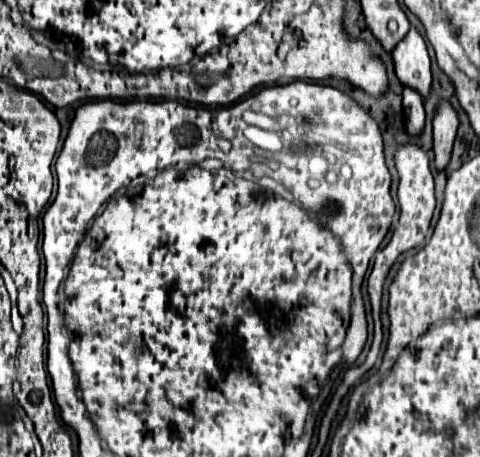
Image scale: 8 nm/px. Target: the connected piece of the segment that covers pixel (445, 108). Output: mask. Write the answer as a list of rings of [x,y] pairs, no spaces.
[[[442,103],[434,117],[434,167],[436,171],[444,171],[450,161],[456,129],[458,129],[458,117],[454,109],[448,103]]]

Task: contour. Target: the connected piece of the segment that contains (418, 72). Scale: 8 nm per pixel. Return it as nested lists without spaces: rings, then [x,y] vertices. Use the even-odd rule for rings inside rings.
[[[414,27],[408,31],[404,41],[396,45],[392,57],[394,57],[394,71],[400,83],[414,89],[416,93],[422,95],[422,99],[426,99],[432,85],[430,57],[424,39],[418,35]]]

